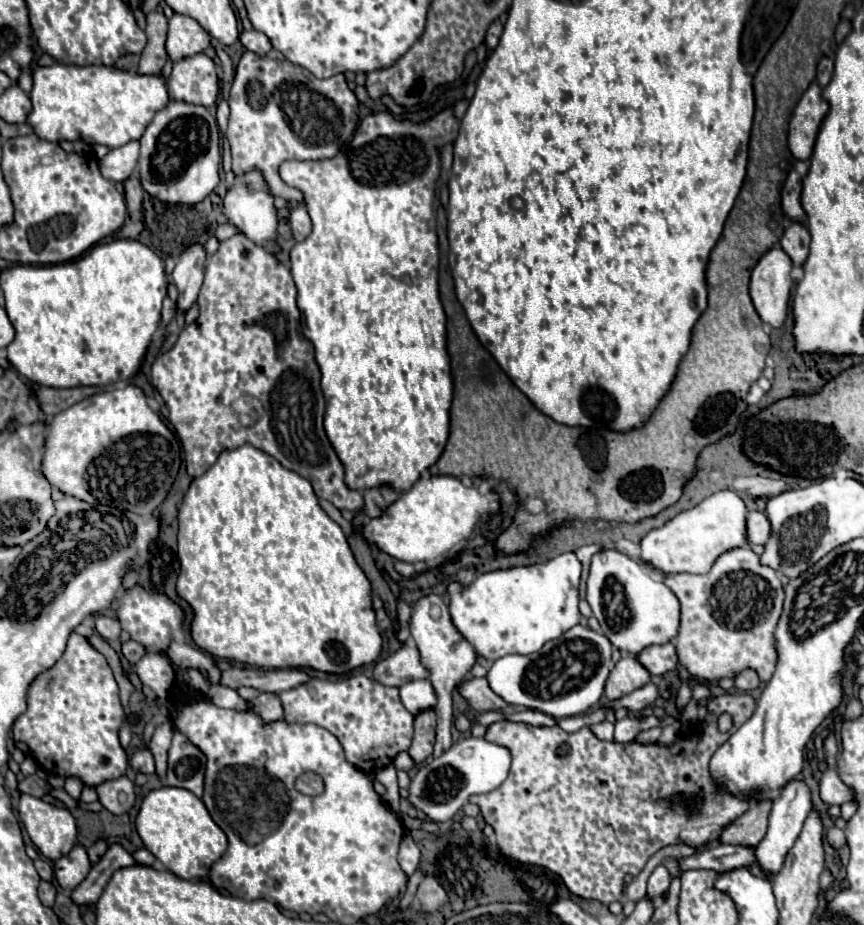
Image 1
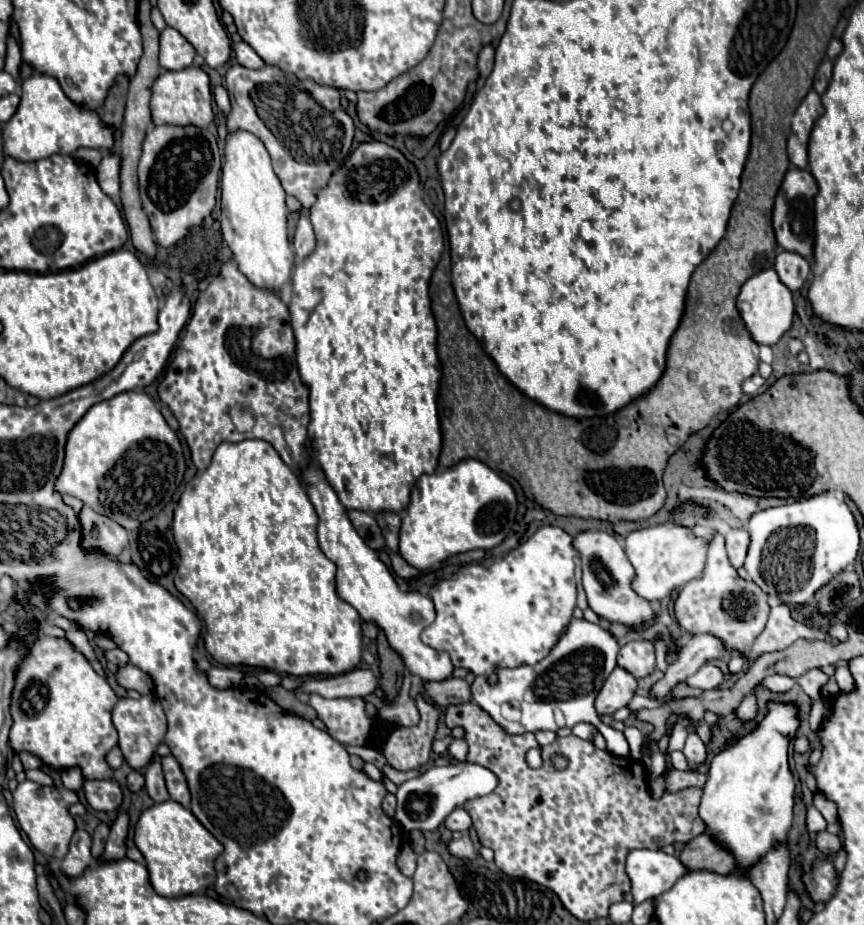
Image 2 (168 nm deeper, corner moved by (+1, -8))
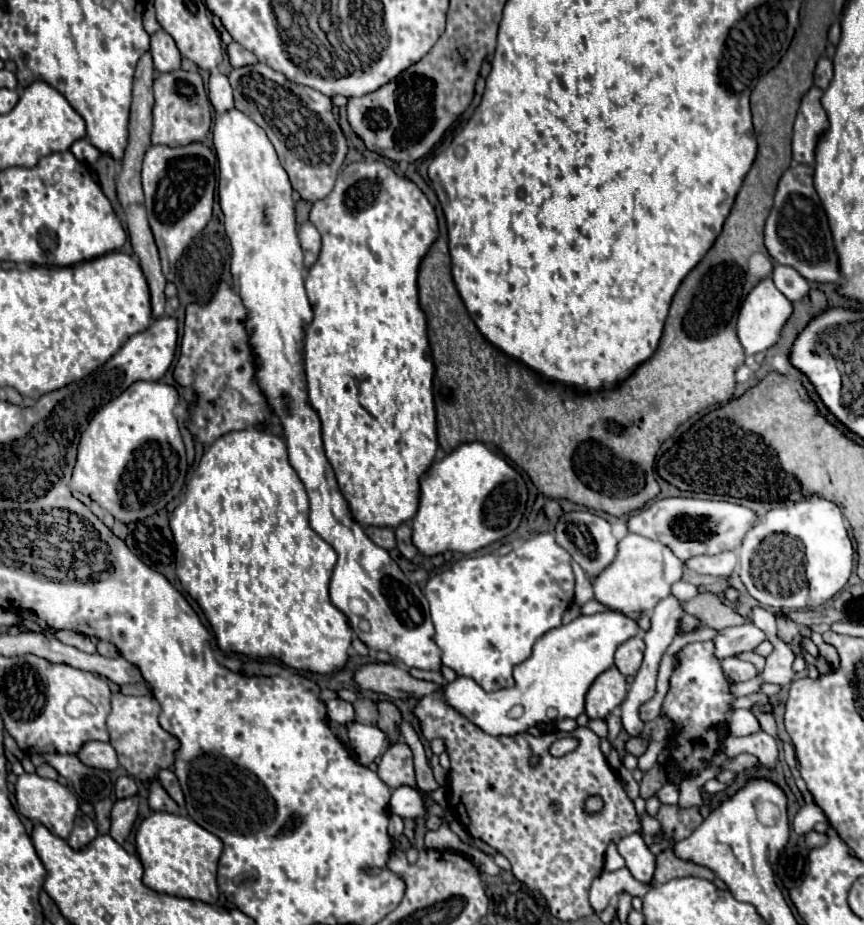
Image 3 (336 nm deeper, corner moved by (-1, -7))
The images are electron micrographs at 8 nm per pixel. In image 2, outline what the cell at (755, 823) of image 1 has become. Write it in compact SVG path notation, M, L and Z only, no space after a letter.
M707 832L691 840L679 854L679 860L687 864L689 870L711 870L717 874L735 872L735 856L731 856L731 852L727 852L721 844L715 844Z

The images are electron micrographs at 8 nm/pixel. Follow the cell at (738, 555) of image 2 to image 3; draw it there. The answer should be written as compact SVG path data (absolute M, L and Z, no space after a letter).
M727 551L721 555L713 555L713 557L693 557L685 561L685 569L689 571L697 571L701 575L711 575L711 577L719 577L725 579L729 577L737 567L737 555L735 551Z

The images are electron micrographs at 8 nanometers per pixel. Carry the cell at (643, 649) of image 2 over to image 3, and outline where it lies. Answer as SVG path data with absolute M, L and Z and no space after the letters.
M635 635L633 639L627 639L623 645L617 647L615 667L621 671L621 675L633 677L639 671L643 661L643 651L645 651L645 643L639 635Z

